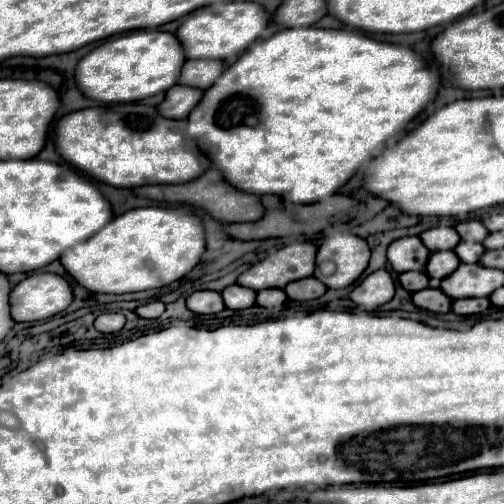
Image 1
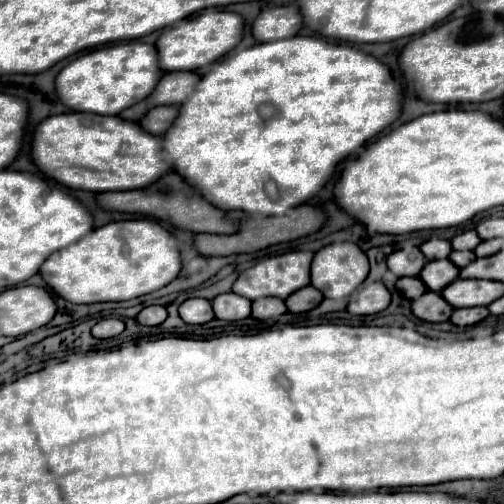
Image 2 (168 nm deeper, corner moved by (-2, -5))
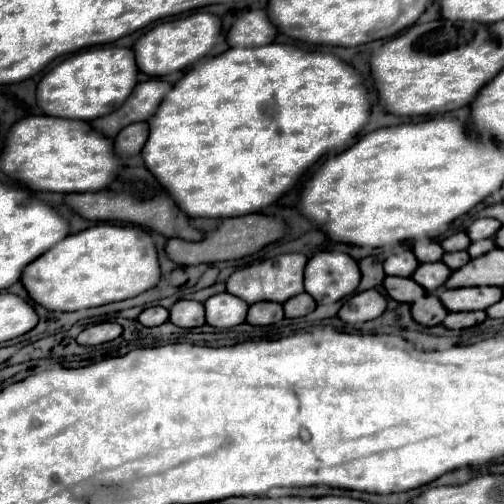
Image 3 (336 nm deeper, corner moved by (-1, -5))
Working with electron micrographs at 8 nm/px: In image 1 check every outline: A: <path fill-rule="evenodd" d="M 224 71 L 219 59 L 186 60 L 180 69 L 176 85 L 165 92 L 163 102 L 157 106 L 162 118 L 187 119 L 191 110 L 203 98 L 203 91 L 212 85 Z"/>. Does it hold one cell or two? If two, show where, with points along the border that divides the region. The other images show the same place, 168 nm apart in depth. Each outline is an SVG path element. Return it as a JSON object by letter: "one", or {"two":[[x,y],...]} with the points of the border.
{"A":{"two":[[176,84],[190,85],[203,90]]}}

